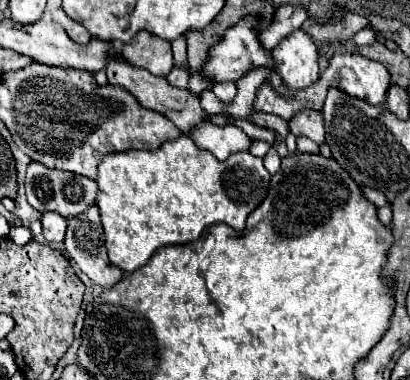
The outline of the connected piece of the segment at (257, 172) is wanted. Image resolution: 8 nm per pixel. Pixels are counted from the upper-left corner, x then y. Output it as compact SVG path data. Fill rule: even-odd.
M187 135L165 141L155 151L129 149L105 155L99 163L97 207L101 211L109 261L121 267L125 273L131 273L143 267L159 247L191 243L199 239L203 229L213 223L225 223L235 231L241 231L247 215L263 201L269 179L271 175L263 167L263 159L253 157L249 151L233 153L227 161L217 161L209 151L199 149Z

